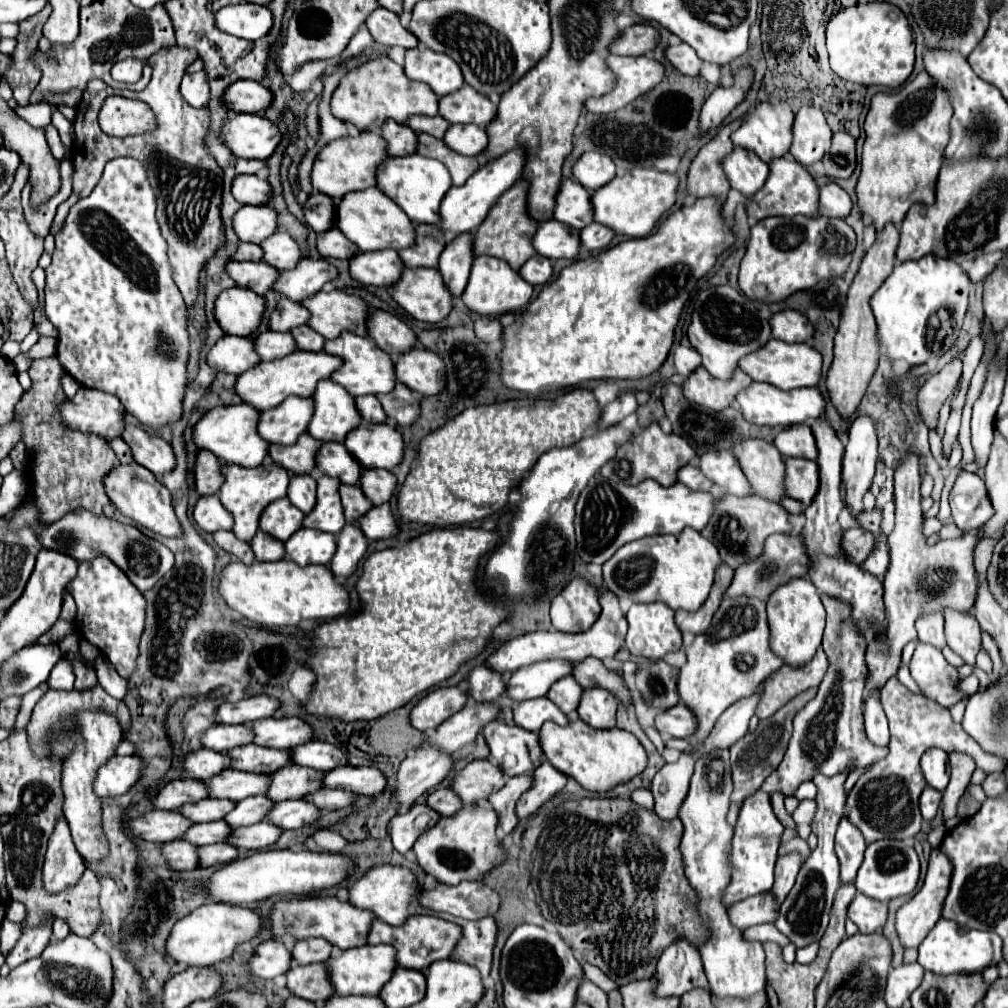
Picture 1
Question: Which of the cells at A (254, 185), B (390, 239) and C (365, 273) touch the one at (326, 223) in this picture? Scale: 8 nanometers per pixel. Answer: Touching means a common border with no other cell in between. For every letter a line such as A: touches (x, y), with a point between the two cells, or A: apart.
A: apart
B: touches (334, 214)
C: apart

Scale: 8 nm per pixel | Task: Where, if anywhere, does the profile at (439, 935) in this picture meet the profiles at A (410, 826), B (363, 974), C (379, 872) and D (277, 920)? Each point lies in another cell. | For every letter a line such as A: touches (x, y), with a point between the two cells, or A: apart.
A: apart
B: touches (389, 945)
C: touches (391, 924)
D: touches (369, 931)

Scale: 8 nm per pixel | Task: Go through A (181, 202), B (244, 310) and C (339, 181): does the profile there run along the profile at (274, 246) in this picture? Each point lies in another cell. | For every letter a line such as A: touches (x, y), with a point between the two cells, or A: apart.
A: apart
B: apart
C: apart

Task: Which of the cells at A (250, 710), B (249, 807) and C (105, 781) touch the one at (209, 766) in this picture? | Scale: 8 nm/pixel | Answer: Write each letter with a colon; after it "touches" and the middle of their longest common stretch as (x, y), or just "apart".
A: apart
B: apart
C: apart

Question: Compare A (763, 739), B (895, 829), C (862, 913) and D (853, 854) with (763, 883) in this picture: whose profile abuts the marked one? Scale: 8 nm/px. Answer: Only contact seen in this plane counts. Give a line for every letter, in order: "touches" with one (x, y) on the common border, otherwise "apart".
A: touches (749, 795)
B: apart
C: apart
D: apart

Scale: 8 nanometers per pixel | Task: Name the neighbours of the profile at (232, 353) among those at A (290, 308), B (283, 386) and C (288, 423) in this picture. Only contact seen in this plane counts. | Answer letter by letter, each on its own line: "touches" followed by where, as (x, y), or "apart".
A: apart
B: touches (249, 368)
C: apart

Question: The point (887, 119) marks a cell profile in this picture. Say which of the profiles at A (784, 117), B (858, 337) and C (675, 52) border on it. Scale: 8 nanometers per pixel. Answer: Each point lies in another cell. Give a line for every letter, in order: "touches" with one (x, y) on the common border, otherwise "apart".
A: apart
B: touches (888, 223)
C: apart

